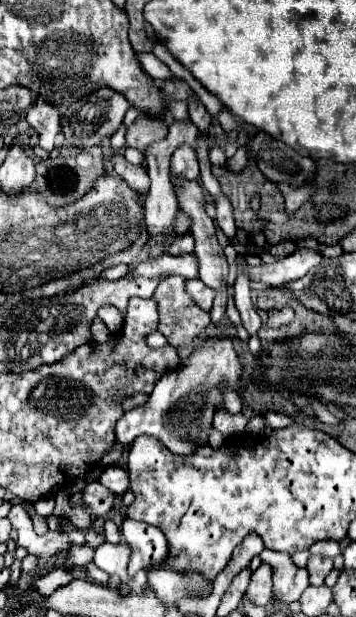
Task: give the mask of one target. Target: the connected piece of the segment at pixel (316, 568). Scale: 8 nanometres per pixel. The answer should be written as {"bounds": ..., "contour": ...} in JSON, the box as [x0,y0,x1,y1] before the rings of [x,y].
{"bounds":[306,555,332,587],"contour":[[[310,555],[306,567],[310,571],[310,585],[318,587],[318,585],[324,585],[326,575],[332,571],[332,559],[320,557],[320,555]]]}

